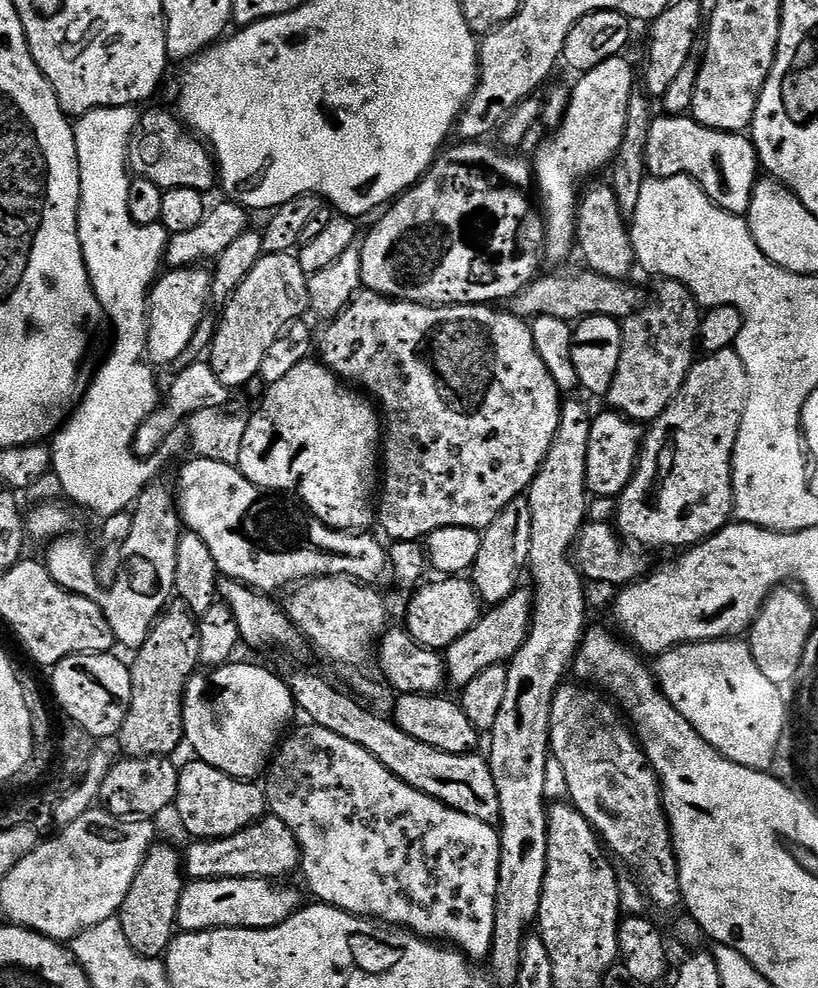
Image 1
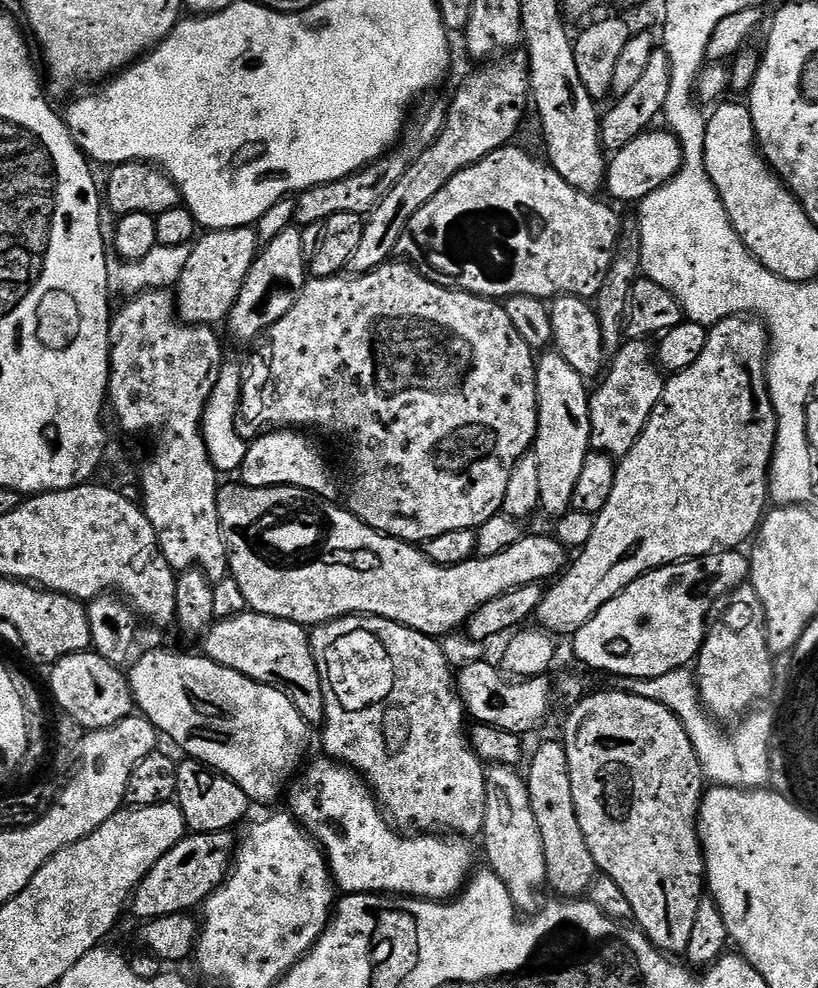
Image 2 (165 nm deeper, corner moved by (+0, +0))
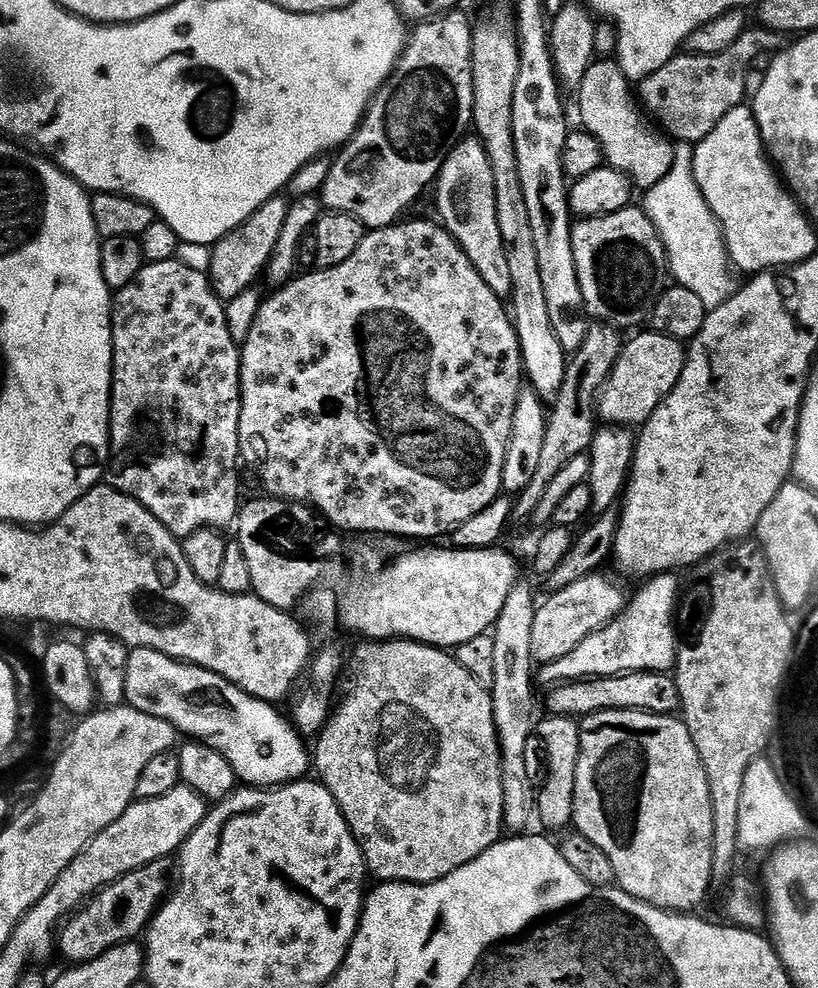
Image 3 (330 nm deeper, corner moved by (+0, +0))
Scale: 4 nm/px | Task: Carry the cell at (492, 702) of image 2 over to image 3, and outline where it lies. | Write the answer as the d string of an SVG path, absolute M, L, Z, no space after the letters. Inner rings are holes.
M623 672L620 676L594 676L591 680L572 680L569 684L557 684L549 687L547 692L547 711L553 716L583 718L611 708L667 716L675 713L680 706L675 679L662 672Z

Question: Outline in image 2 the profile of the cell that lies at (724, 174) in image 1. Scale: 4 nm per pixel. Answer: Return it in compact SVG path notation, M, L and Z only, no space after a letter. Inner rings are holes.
M656 131L643 132L641 136L634 138L634 142L622 146L622 150L611 153L608 160L606 192L613 196L611 197L613 201L645 200L651 192L664 184L669 184L680 173L680 168L684 165L684 147L680 144L680 140L672 135L671 131Z

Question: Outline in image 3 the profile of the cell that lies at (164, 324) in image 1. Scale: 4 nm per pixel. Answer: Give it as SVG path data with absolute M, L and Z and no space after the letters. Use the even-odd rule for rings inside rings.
M282 196L269 199L247 219L247 222L230 231L212 248L211 266L208 271L212 289L223 301L236 299L246 290L251 289L255 280L267 269L274 246L282 234L282 225L286 222L289 201Z

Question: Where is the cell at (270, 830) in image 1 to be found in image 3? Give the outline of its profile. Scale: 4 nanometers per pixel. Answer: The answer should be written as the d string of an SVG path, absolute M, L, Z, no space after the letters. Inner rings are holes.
M167 859L155 860L138 870L127 872L122 878L100 889L61 923L58 929L58 952L69 960L69 965L85 964L87 960L98 958L114 946L135 941L147 929L149 920L166 899L164 890L170 886L168 863Z

